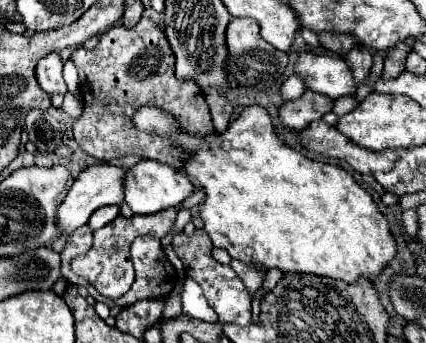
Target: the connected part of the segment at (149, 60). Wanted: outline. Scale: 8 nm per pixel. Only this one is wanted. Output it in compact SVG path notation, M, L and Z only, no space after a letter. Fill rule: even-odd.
M141 18L129 30L121 26L109 28L101 34L99 44L93 50L75 48L71 60L79 70L81 96L85 102L83 116L73 124L73 138L97 160L111 162L123 156L139 156L181 168L181 152L173 142L133 128L131 116L143 104L167 110L189 134L207 136L215 130L201 88L193 82L181 82L175 78L175 60L165 34L161 32L161 26L147 18Z

